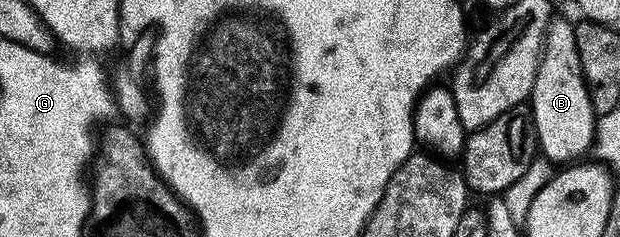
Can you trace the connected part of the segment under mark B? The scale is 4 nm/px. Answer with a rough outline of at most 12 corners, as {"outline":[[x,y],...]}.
{"outline":[[552,17],[529,99],[538,153],[574,163],[597,115],[575,26]]}

